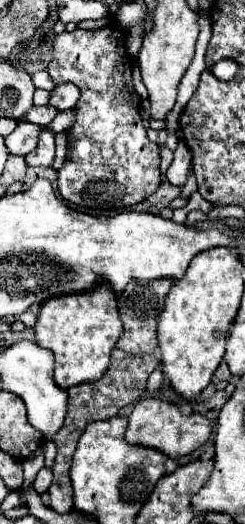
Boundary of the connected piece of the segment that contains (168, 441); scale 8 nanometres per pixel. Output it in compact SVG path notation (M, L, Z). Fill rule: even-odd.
M144 398L138 400L130 418L128 418L128 428L126 428L126 442L136 444L136 446L146 446L146 448L154 448L162 454L166 454L172 460L178 460L182 456L192 454L194 450L198 450L208 436L212 434L212 422L206 420L200 414L180 414L176 404L164 402L160 398Z

